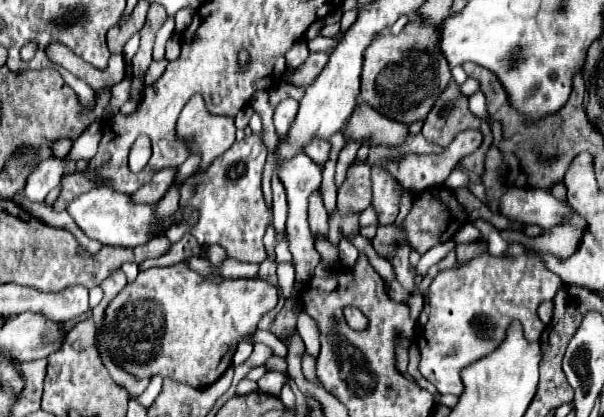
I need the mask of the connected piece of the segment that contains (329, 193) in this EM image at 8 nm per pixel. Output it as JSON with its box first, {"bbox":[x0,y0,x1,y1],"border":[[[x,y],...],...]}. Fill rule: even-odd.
{"bbox":[321,159,337,217],"border":[[[331,159],[323,171],[323,183],[321,183],[321,191],[323,191],[323,201],[327,207],[327,213],[331,217],[331,211],[335,209],[335,197],[337,197],[337,189],[333,183],[333,175],[335,175],[335,161]]]}

